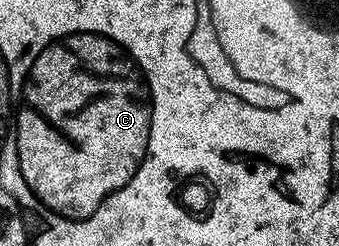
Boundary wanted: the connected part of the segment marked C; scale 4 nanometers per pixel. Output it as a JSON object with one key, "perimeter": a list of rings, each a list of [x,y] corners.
{"perimeter":[[[75,32],[47,44],[37,54],[24,81],[23,95],[32,108],[16,109],[16,153],[29,193],[37,196],[47,211],[57,212],[69,220],[92,216],[111,192],[134,178],[148,149],[152,105],[140,69],[132,57],[107,36]]]}

